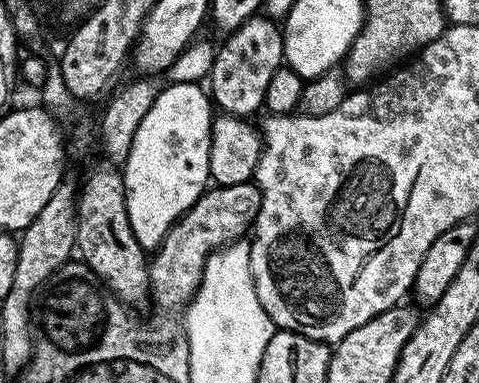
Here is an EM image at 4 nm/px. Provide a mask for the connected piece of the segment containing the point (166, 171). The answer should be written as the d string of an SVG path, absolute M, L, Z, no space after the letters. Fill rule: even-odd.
M182 80L166 87L166 90L164 87L158 93L147 116L143 116L139 124L139 132L135 132L135 140L123 163L125 199L127 200L127 216L131 220L131 232L135 232L135 240L139 240L139 244L146 252L156 251L161 241L167 236L169 227L176 224L201 199L211 182L209 153L215 117L214 103L210 95L202 87L201 91L193 80Z

